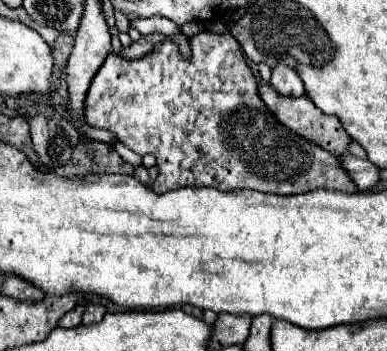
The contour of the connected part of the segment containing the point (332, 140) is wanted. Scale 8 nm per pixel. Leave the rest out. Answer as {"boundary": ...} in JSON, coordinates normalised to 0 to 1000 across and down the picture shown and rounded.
{"boundary":[[[669,239],[669,274],[674,285],[690,296],[690,308],[716,330],[716,342],[726,353],[736,353],[747,370],[767,376],[773,387],[793,393],[798,405],[850,427],[855,439],[866,444],[886,444],[897,433],[897,410],[907,405],[902,382],[891,376],[891,365],[881,359],[876,336],[866,330],[845,330],[835,325],[793,274],[778,274],[778,279],[757,279],[757,274],[721,274],[695,239]]]}

